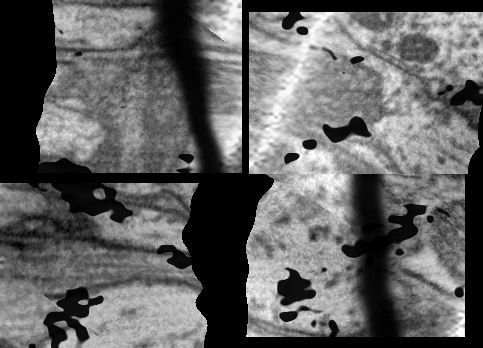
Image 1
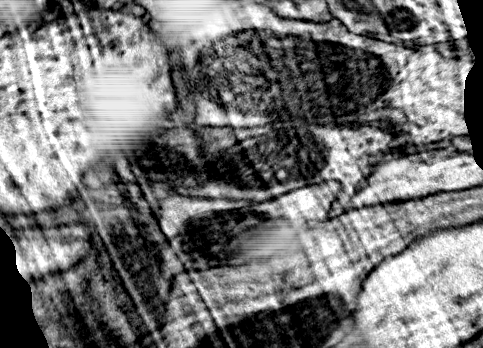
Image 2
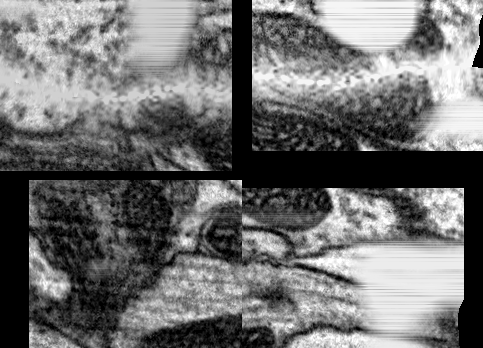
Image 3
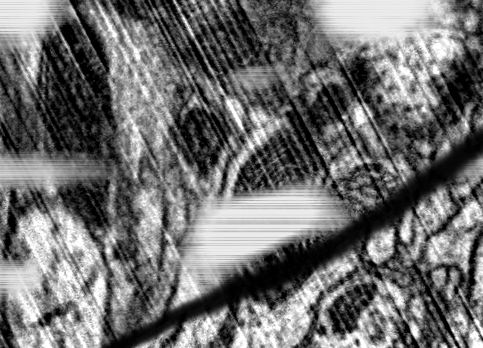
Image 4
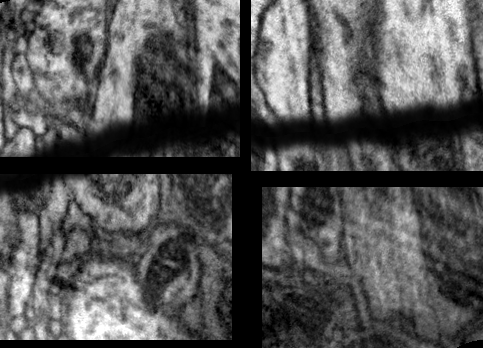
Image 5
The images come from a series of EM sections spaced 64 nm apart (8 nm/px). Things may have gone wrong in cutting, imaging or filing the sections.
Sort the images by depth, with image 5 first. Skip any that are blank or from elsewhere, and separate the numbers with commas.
5, 4, 3, 2, 1

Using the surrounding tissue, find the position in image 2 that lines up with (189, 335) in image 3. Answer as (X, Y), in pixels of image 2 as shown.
(205, 344)

